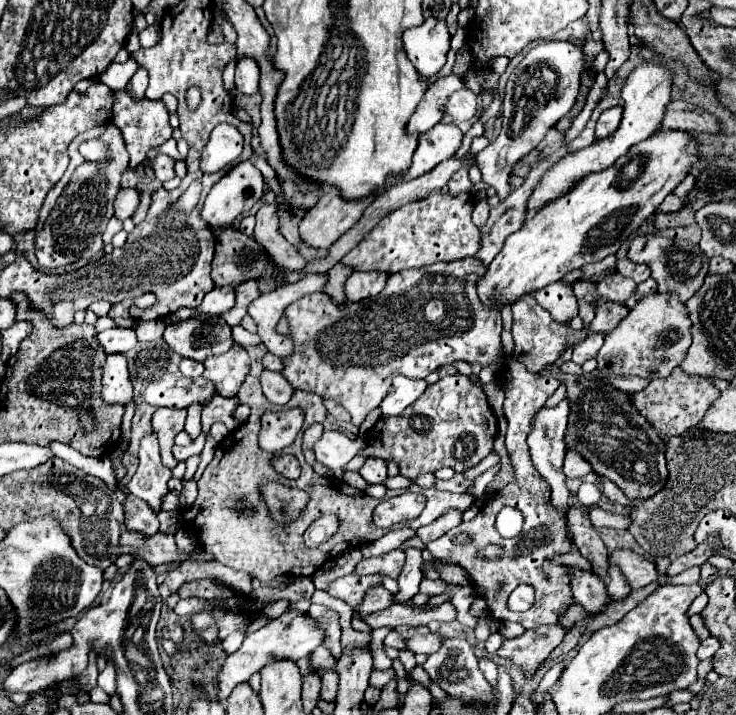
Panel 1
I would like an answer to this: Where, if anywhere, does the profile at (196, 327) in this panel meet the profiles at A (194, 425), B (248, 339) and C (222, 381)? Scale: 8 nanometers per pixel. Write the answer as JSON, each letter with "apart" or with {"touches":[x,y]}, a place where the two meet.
{"A":"apart","B":{"touches":[231,336]},"C":{"touches":[217,354]}}

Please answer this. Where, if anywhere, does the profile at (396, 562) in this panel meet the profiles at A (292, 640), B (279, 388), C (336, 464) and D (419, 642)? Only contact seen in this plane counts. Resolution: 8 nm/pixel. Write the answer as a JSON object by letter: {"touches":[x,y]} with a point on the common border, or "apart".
{"A":"apart","B":"apart","C":"apart","D":"apart"}

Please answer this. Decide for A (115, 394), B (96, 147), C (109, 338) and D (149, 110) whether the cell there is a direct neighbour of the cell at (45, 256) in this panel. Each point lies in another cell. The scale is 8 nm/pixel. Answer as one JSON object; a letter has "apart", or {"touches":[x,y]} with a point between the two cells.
{"A":"apart","B":{"touches":[109,153]},"C":"apart","D":{"touches":[123,142]}}

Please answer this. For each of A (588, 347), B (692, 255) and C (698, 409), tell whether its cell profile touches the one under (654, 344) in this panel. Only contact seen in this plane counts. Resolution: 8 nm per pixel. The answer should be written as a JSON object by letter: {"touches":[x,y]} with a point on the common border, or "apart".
{"A":{"touches":[601,347]},"B":{"touches":[674,293]},"C":{"touches":[664,376]}}

